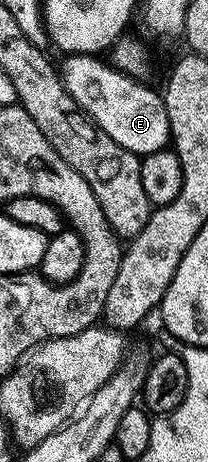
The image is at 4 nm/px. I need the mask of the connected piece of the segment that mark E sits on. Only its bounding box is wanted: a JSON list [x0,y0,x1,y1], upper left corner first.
[60,56,173,159]

